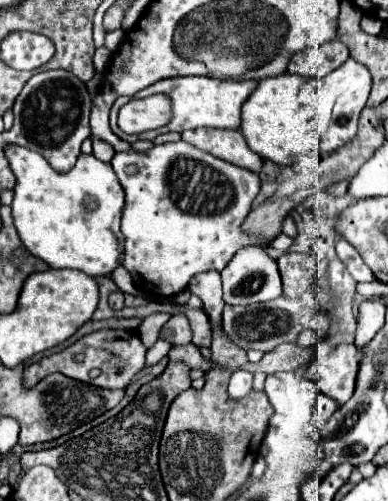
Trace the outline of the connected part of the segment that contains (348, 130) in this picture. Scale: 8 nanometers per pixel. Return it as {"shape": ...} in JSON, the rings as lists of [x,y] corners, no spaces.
{"shape":[[[348,59],[344,65],[340,65],[336,71],[330,73],[330,83],[334,87],[338,87],[342,93],[340,97],[336,99],[336,105],[334,105],[334,111],[332,111],[332,123],[330,123],[330,129],[326,131],[324,139],[322,139],[322,151],[324,153],[332,153],[336,151],[338,147],[346,145],[350,139],[354,139],[356,135],[356,129],[358,129],[358,119],[360,119],[360,111],[364,109],[366,105],[366,99],[368,99],[368,93],[370,93],[370,87],[372,87],[372,77],[370,77],[370,71],[354,61],[354,59]]]}

